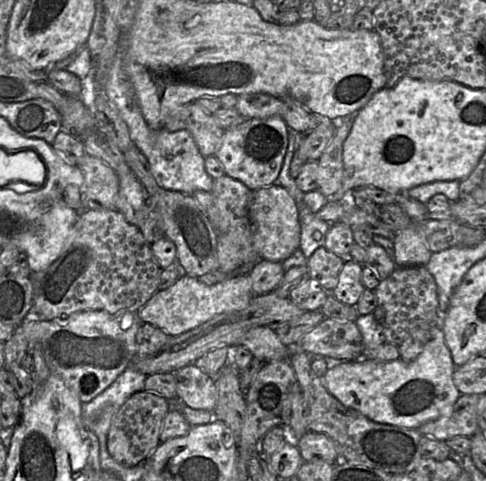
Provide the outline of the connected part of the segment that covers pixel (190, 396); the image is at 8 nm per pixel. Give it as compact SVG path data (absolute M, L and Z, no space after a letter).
M195 364L172 372L176 380L179 402L196 410L213 412L217 402L214 380Z

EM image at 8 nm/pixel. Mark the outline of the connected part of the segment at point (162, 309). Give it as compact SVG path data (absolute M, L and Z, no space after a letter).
M234 273L213 285L205 284L198 277L185 274L179 277L171 287L158 289L138 310L138 315L143 323L150 323L170 336L177 336L203 324L218 314L247 308L254 295L247 274Z

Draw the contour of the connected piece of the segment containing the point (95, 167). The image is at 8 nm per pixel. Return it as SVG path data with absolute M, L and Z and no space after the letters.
M85 154L76 164L84 176L80 191L81 208L116 210L119 177L103 160Z

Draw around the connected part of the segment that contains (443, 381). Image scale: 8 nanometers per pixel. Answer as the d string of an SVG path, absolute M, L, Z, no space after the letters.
M440 325L430 328L430 338L425 343L422 352L410 362L404 362L400 358L392 361L360 358L333 362L329 364L321 380L329 393L343 405L359 411L369 419L402 428L417 429L420 425L451 412L453 405L461 395L453 381L454 371L455 364Z

